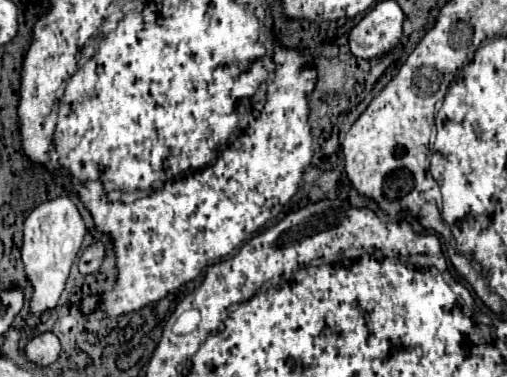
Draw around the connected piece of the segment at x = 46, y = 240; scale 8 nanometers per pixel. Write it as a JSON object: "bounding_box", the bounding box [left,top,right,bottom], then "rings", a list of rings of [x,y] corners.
{"bounding_box":[22,197,86,317],"rings":[[[56,197],[48,203],[38,205],[24,221],[24,243],[22,243],[22,263],[26,279],[32,283],[32,297],[28,299],[30,313],[40,317],[42,313],[54,309],[64,291],[72,261],[76,259],[82,239],[86,233],[86,225],[76,209],[76,205],[66,197]]]}

